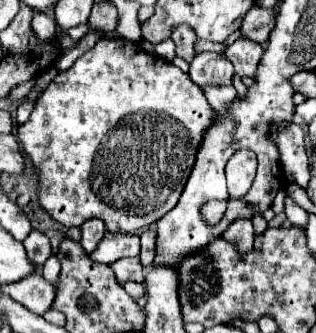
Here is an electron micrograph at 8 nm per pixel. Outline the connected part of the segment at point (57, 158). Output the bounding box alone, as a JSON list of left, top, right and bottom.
[19,37,217,233]

